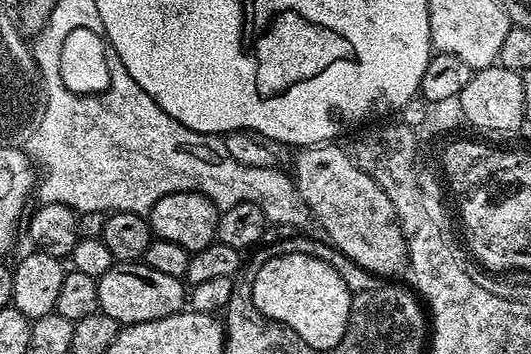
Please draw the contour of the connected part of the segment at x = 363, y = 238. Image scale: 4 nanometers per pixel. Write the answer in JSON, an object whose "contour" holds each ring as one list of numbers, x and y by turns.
{"contour":[[337,143,310,145,302,148,298,153,301,154,294,159,293,169,291,168,293,183,301,198,305,200,305,204,309,206,310,214,325,228,324,236,331,244,339,251,343,251,343,255,347,255,352,261,359,263,359,267,372,273,384,275,384,273,395,272,400,265,402,268,409,256,405,246,405,236,401,230,401,224,397,222,395,207,391,203,391,199,387,199,387,195,381,190,379,183,375,183,375,179,371,179,371,175,363,172,348,152,342,146,340,149]]}

